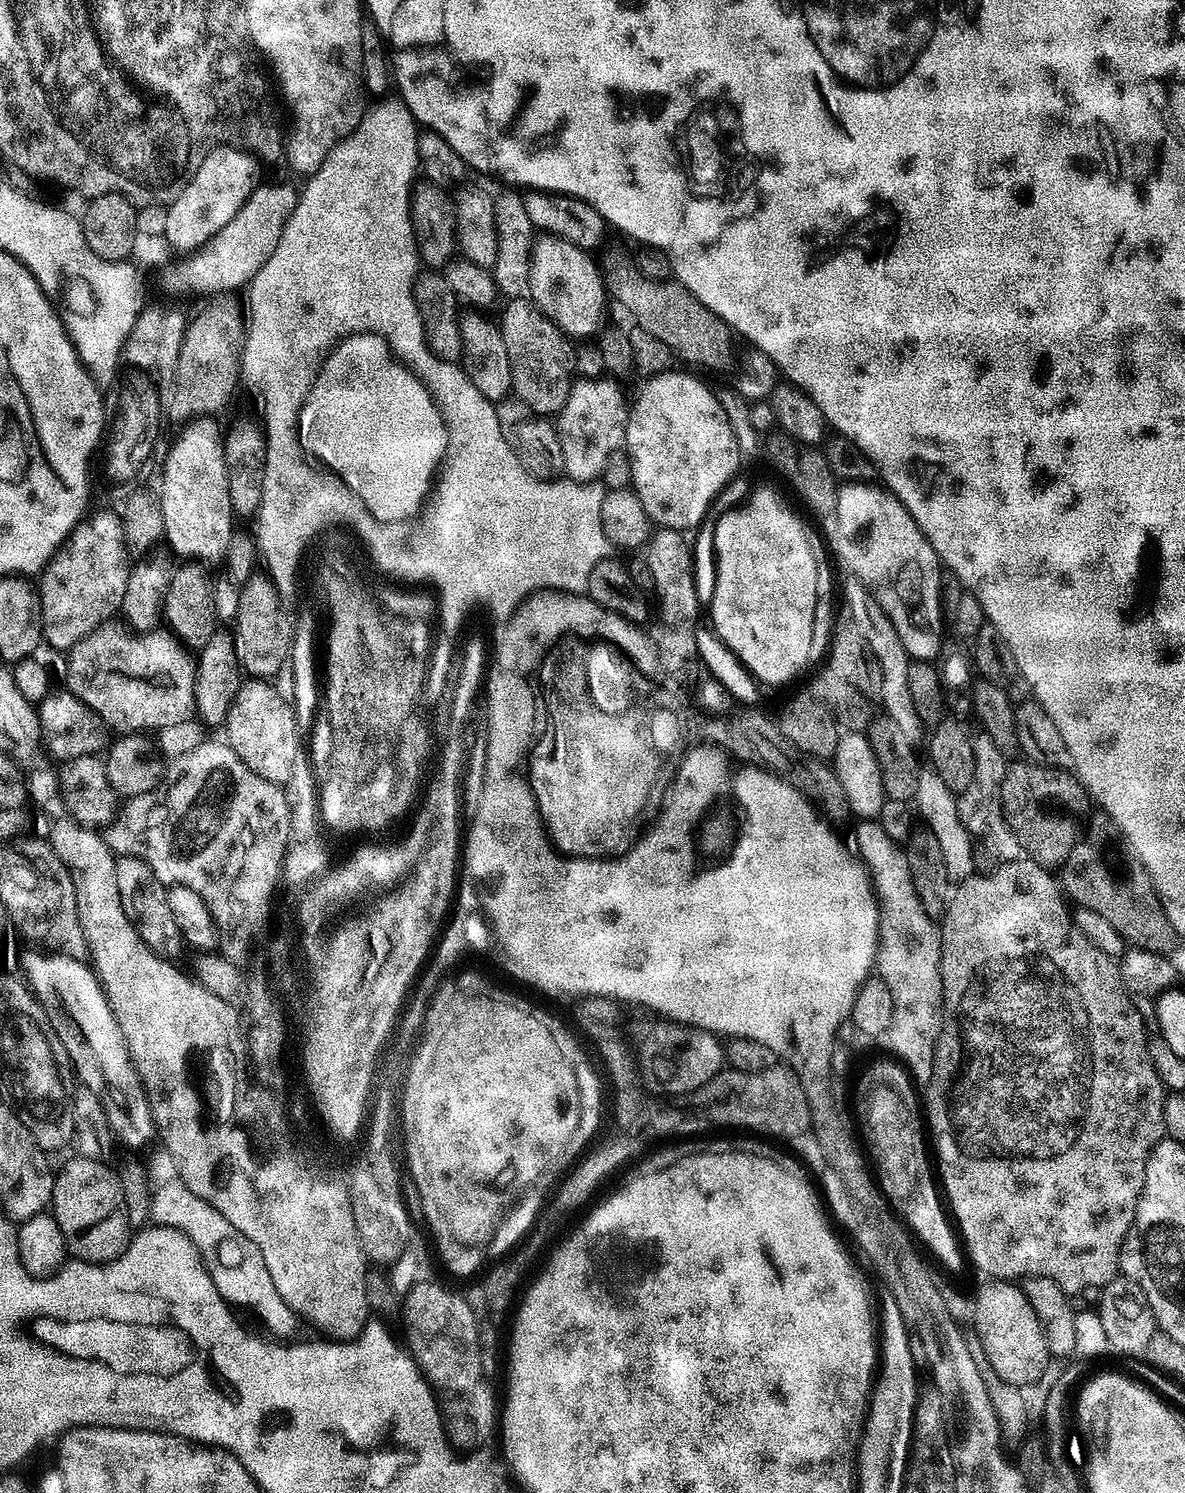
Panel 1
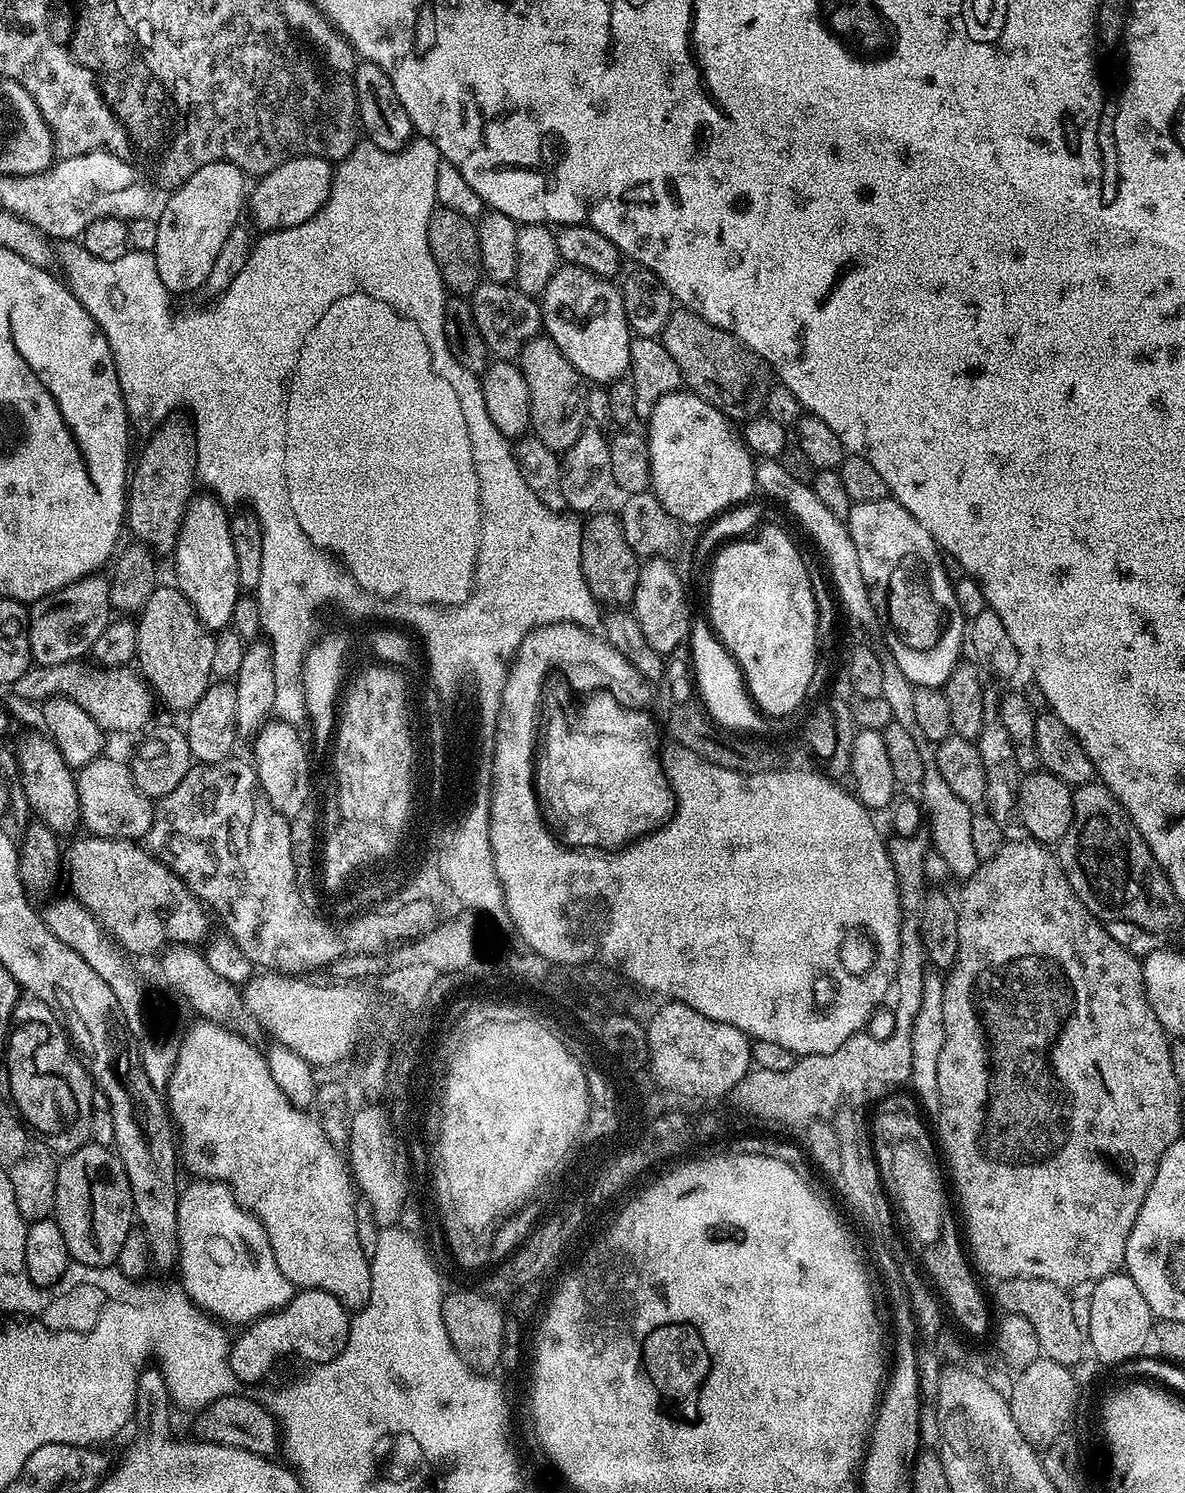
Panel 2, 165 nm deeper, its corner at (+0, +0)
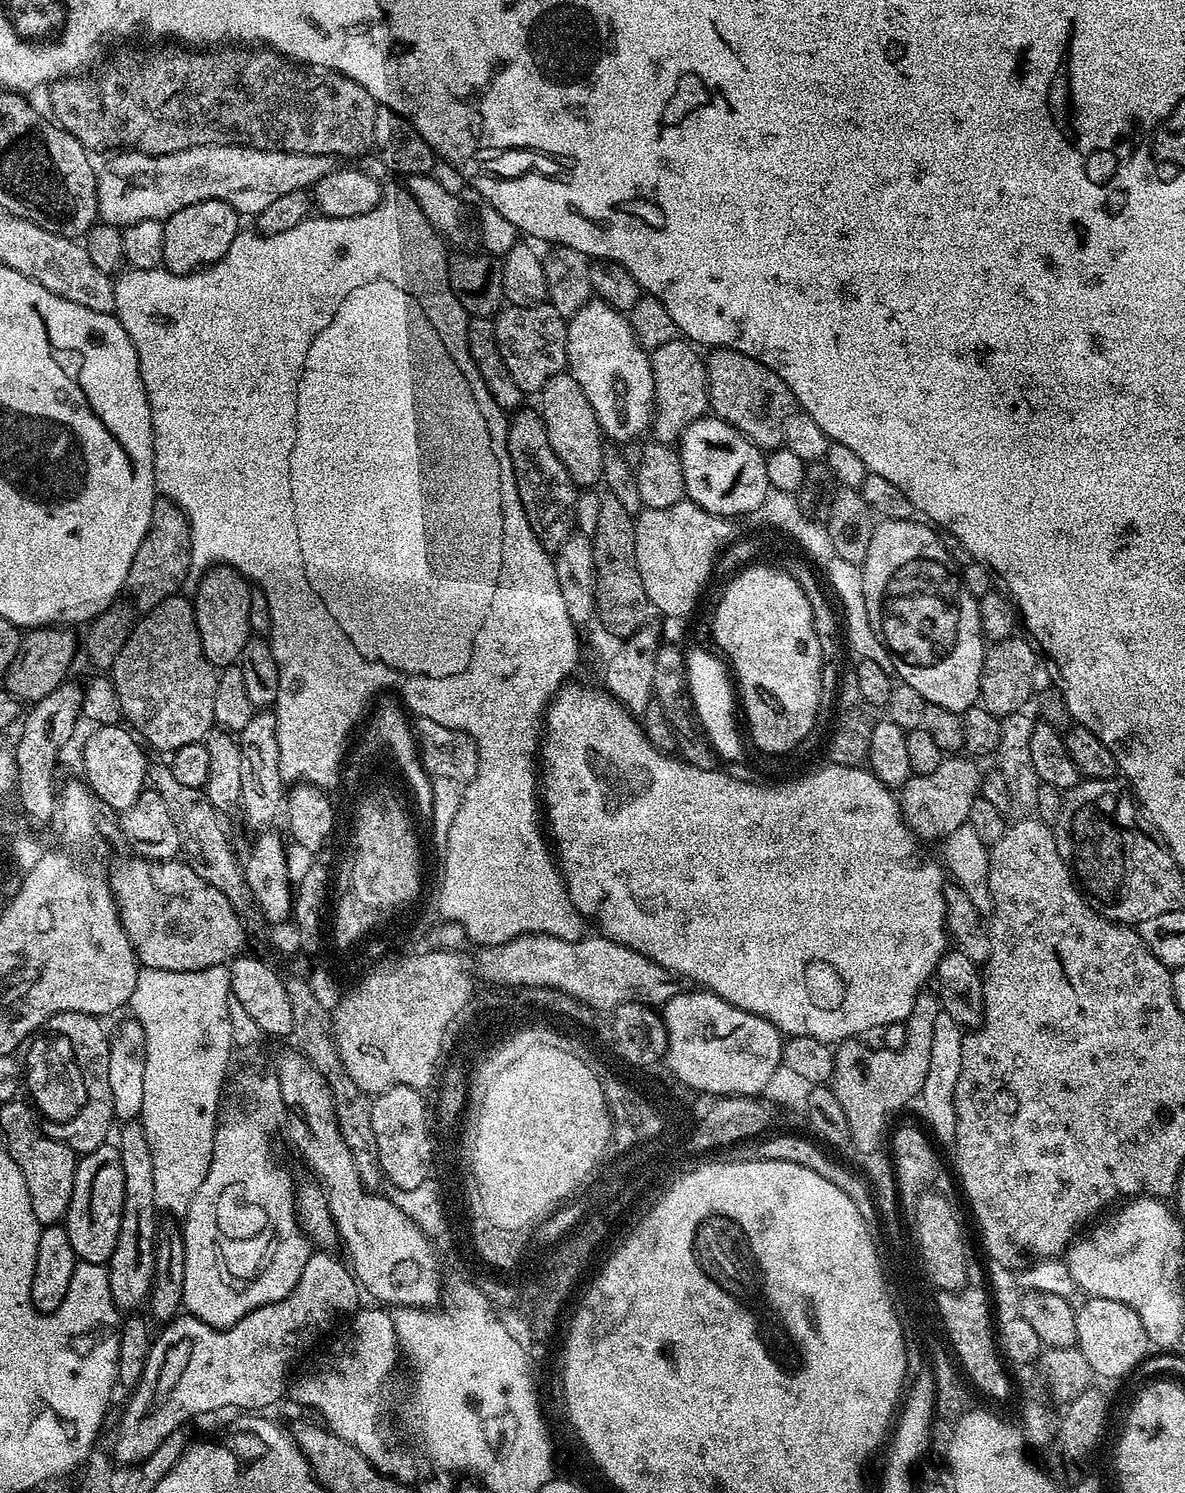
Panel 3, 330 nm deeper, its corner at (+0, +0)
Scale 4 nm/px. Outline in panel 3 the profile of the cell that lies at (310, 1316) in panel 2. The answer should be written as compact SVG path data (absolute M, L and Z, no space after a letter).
M313 1251L289 1296L254 1309L232 1328L211 1328L198 1317L177 1315L170 1328L180 1337L164 1352L152 1397L145 1404L130 1405L120 1420L116 1441L110 1447L115 1463L138 1466L170 1434L188 1426L184 1424L191 1425L198 1414L228 1408L268 1410L264 1408L278 1403L289 1383L288 1367L299 1358L304 1339L318 1335L332 1316L347 1317L361 1307L362 1289L351 1267L332 1254Z

